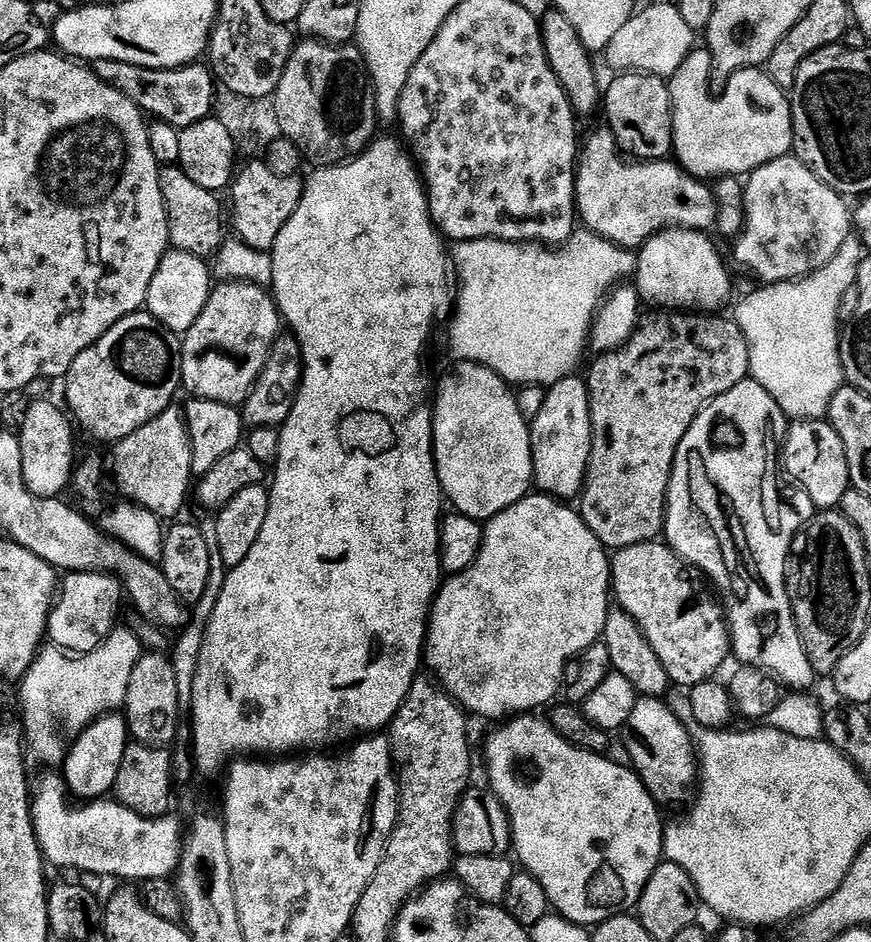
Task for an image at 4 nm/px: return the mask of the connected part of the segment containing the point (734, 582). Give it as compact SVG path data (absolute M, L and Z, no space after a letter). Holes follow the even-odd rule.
M699 416L690 422L684 443L677 452L672 483L667 492L668 508L665 512L663 535L665 541L670 544L674 543L676 538L681 559L702 571L711 583L714 582L723 593L722 595L734 597L742 593L742 590L738 590L738 584L742 584L744 576L754 576L754 574L732 572L732 568L728 568L732 560L724 556L724 548L736 548L736 544L724 544L724 540L720 540L720 532L740 532L740 536L744 536L740 544L754 544L756 540L752 540L750 530L756 530L756 528L748 524L747 514L744 515L744 520L740 520L740 514L736 512L736 524L732 524L732 520L724 520L724 504L720 504L720 524L716 524L716 508L700 508L700 500L694 500L696 492L712 492L712 496L720 496L720 500L724 500L723 485L714 480L706 460L710 452L716 452L716 446L718 446L716 434L724 421L717 416L706 417ZM708 512L712 512L712 516L708 516ZM716 528L720 528L720 532L716 532Z

